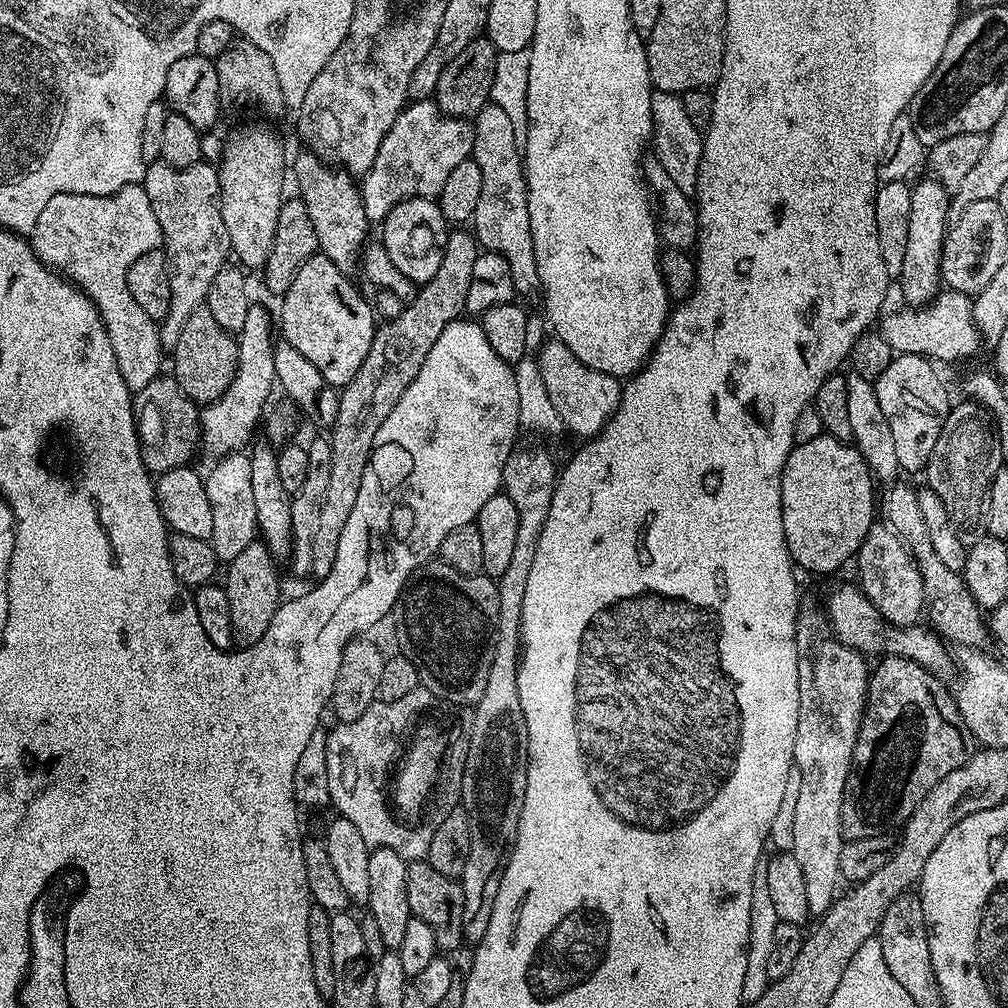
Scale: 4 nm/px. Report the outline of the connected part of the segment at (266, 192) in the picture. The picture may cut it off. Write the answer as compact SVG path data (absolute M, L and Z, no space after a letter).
M252 124L249 128L240 128L228 140L224 148L224 157L218 163L220 173L220 209L222 222L226 222L226 234L232 243L231 251L237 256L245 269L263 269L274 242L274 226L278 224L278 210L282 203L280 191L284 188L284 172L286 176L286 158L284 162L284 144L268 128L260 124Z

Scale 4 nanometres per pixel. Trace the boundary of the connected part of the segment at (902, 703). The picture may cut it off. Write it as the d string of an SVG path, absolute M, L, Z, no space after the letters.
M885 655L880 665L873 667L868 679L868 702L858 730L852 755L852 769L842 802L840 832L845 841L874 838L899 829L914 814L914 810L950 774L968 761L970 733L960 718L960 711L951 691L944 689L939 675L927 672L918 662L905 656Z

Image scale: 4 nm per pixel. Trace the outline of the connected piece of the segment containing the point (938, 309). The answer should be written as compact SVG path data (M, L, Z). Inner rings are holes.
M944 290L923 306L904 306L901 312L890 312L883 317L882 331L893 353L922 356L936 362L964 360L982 345L980 331L972 317L972 300L964 292Z

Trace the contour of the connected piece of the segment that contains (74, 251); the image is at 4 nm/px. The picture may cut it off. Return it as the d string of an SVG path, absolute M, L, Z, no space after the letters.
M143 183L127 184L117 192L108 196L91 196L90 194L54 194L42 214L38 214L38 222L30 233L32 252L44 264L58 270L61 277L67 278L92 301L96 312L104 324L106 334L110 338L110 346L114 350L114 358L122 376L159 376L160 334L157 321L152 320L134 302L134 294L130 294L130 286L126 282L128 267L142 254L155 252L161 247L158 218L154 218L154 210L150 198L146 194Z

